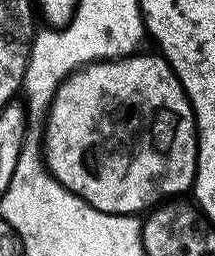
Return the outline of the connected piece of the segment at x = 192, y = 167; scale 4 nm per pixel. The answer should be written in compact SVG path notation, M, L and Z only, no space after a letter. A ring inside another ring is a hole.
M135 52L129 56L91 62L75 70L59 84L44 119L46 139L41 139L40 146L44 151L44 165L49 170L51 177L55 178L64 189L70 190L76 196L83 198L88 206L105 214L138 216L151 208L157 207L163 200L185 195L182 193L185 190L187 193L193 187L194 177L198 171L198 128L194 124L194 109L190 107L188 96L176 76L176 72L166 63L165 58L157 53L154 53L155 55L142 53Z

